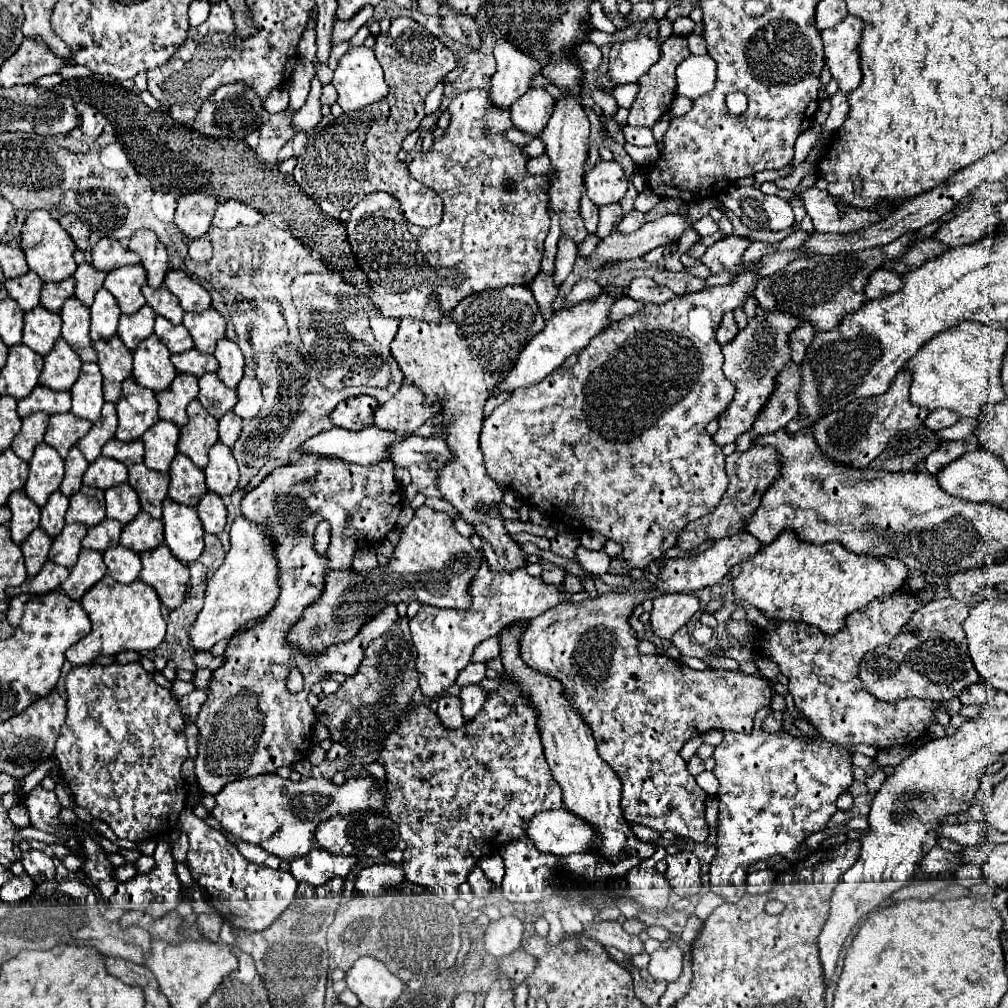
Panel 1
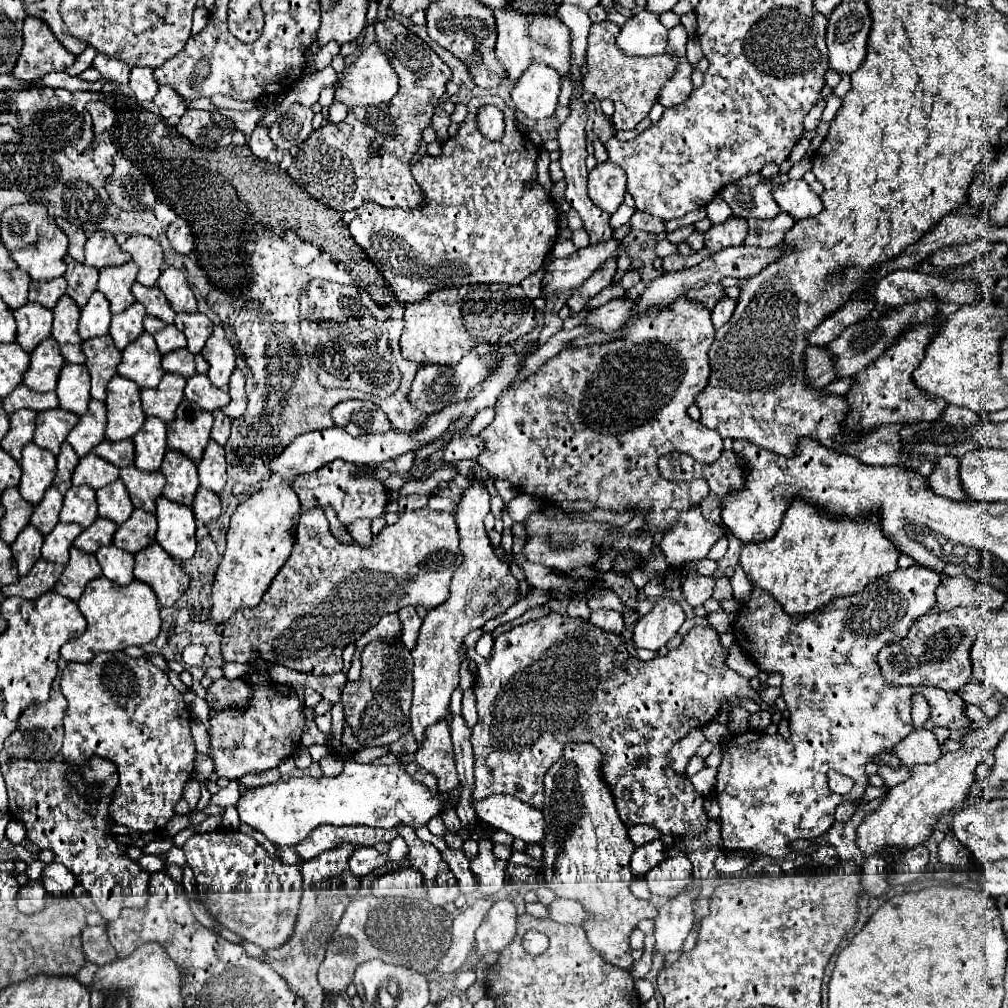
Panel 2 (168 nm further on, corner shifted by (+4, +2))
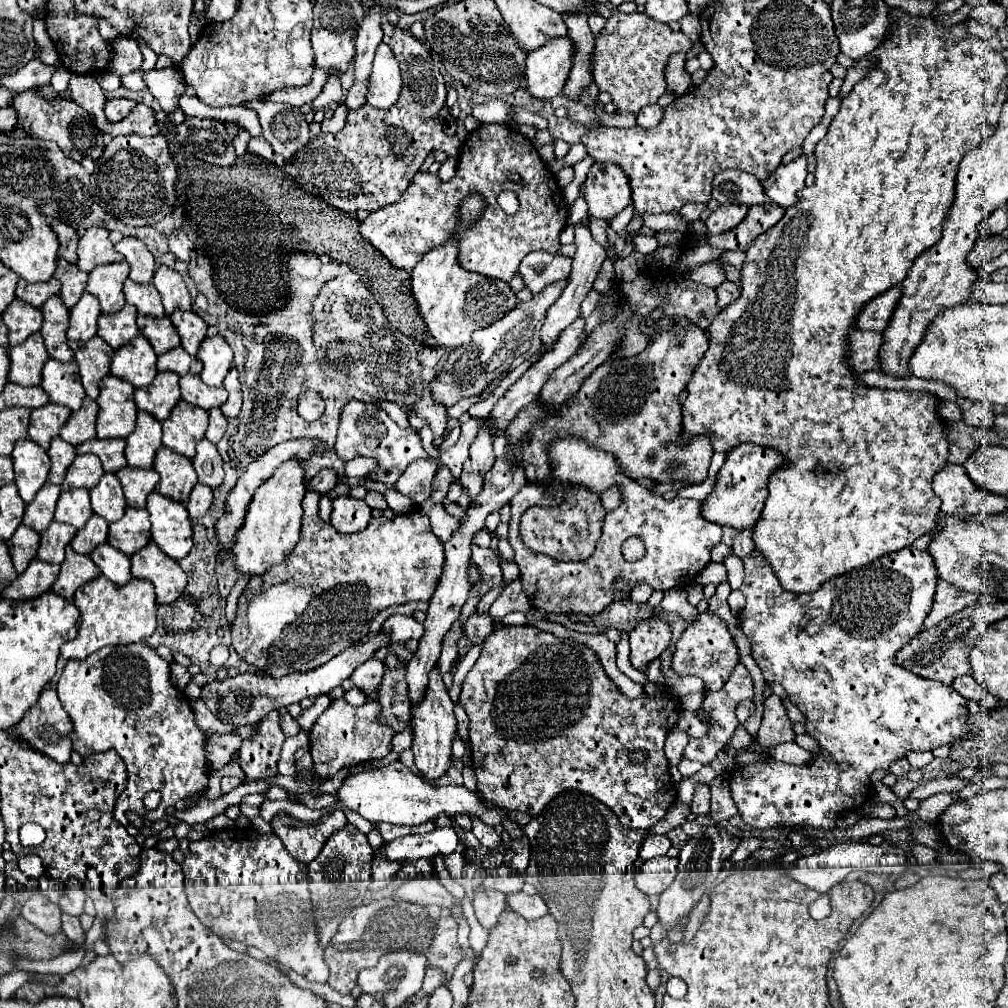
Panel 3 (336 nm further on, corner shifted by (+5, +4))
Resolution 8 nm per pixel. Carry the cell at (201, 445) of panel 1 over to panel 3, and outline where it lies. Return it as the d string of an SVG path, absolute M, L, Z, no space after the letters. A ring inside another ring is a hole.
M186 401L176 403L170 417L162 421L162 445L192 459L196 443L204 437L208 427L208 411Z

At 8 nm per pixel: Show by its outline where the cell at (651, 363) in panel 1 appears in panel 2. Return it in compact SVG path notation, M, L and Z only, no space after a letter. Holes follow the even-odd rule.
M679 297L677 301L665 305L665 307L653 307L645 313L637 313L633 315L627 325L625 325L627 333L619 339L607 341L607 343L599 343L599 345L591 345L591 347L567 347L563 349L559 355L551 357L545 365L541 365L541 369L537 373L533 373L531 377L519 381L517 385L511 385L509 389L501 391L497 403L495 403L495 419L477 435L483 443L485 449L483 453L477 457L477 463L495 479L507 479L509 483L513 483L513 487L521 493L529 493L539 497L541 501L551 501L551 503L561 503L561 501L579 501L579 499L587 499L593 501L597 507L605 509L605 511L617 511L617 513L625 513L629 509L633 509L635 515L645 513L647 521L643 525L643 529L639 533L649 533L651 537L655 533L665 535L665 531L669 531L673 527L673 521L677 521L679 513L683 513L685 509L691 509L693 505L699 505L701 499L707 497L709 493L709 483L701 477L701 479L693 479L693 481L667 481L661 477L657 461L663 455L669 453L685 453L689 457L693 457L699 463L705 465L713 465L713 461L717 461L717 457L721 457L723 453L723 439L713 433L711 429L707 429L701 423L695 423L687 409L697 401L697 393L701 393L701 389L705 389L705 385L709 383L709 359L707 359L707 351L715 339L715 329L711 323L711 309L707 309L705 305L701 305L699 301L689 301L687 297Z

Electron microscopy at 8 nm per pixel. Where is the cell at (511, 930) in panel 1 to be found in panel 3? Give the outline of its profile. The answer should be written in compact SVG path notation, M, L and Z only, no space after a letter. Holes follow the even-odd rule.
M476 889L474 891L474 911L476 911L476 919L484 929L492 929L498 921L498 915L506 909L506 897L500 891L482 891Z

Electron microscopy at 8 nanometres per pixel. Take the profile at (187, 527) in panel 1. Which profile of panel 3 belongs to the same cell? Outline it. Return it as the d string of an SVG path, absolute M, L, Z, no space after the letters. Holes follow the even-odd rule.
M154 491L148 495L146 509L152 523L152 541L174 561L186 557L192 547L192 525L186 507Z

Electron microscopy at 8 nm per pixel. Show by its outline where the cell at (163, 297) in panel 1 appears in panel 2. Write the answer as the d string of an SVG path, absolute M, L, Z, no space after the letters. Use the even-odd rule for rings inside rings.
M135 283L131 287L131 291L133 291L135 299L145 305L145 309L147 309L149 315L159 317L165 323L173 323L175 321L175 309L169 305L169 299L161 293L161 289L157 285L145 287L141 283Z

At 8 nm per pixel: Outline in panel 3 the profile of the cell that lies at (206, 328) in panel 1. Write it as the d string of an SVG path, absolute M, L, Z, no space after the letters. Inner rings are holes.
M176 309L170 315L170 321L174 323L174 327L182 339L182 343L180 343L182 349L190 355L196 355L202 339L206 337L206 329L208 329L206 321L200 315L196 315L194 311L182 311L182 309L180 311Z

